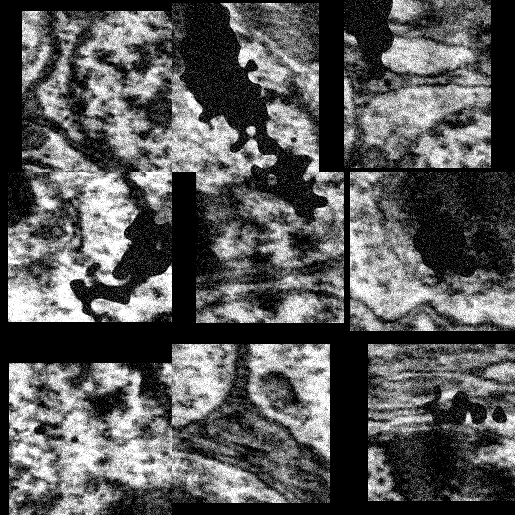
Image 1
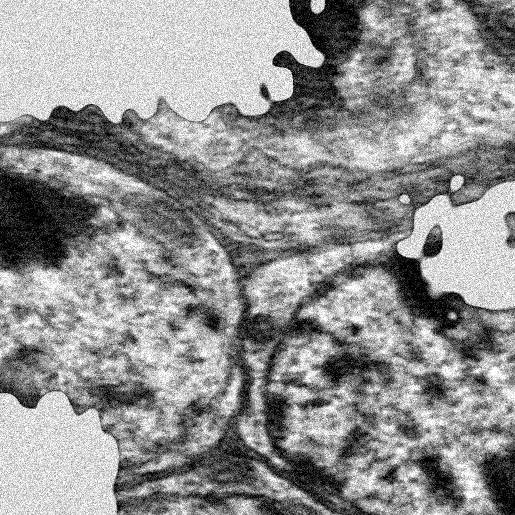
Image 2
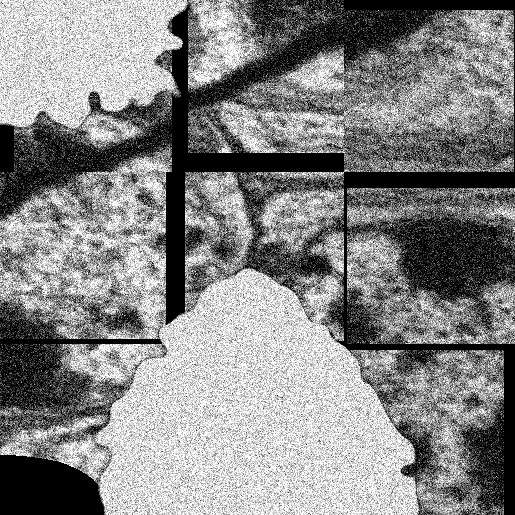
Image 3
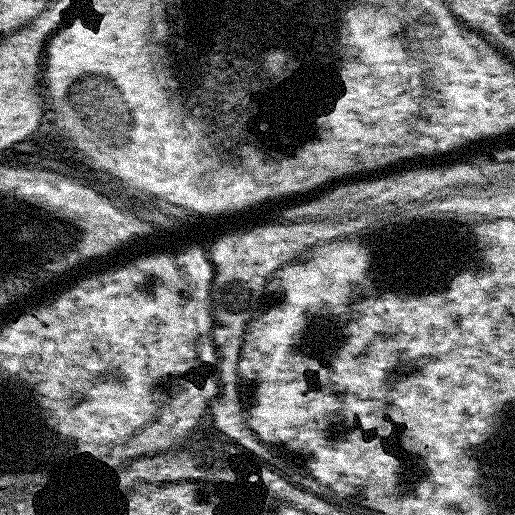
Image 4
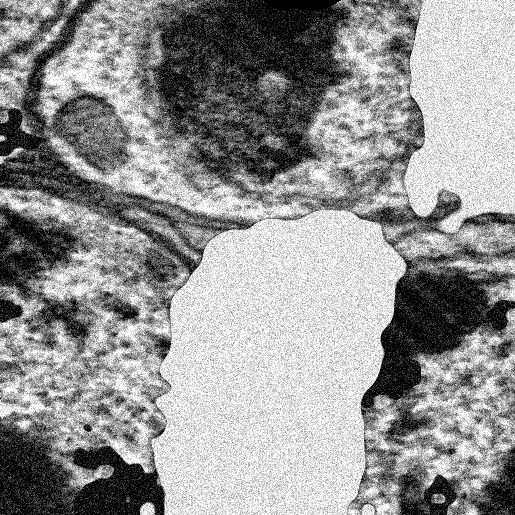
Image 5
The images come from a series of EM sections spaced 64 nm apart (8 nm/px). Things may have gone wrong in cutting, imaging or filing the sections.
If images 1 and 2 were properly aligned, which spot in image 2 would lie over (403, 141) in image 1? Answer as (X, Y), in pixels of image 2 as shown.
(287, 308)

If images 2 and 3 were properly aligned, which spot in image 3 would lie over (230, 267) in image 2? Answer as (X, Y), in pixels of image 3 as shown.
(240, 192)

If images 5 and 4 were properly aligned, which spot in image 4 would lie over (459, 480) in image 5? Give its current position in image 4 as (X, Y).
(455, 433)

